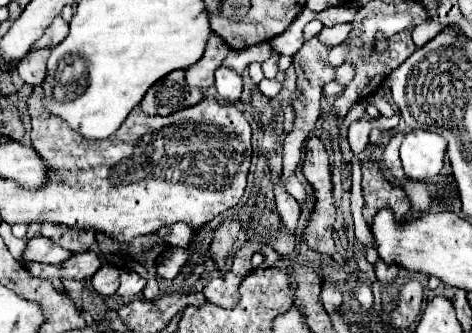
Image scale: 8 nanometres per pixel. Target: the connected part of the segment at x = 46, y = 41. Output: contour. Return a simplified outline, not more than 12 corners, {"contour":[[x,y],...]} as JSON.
{"contour":[[61,16],[47,26],[33,48],[53,48],[67,34],[69,24]]}

